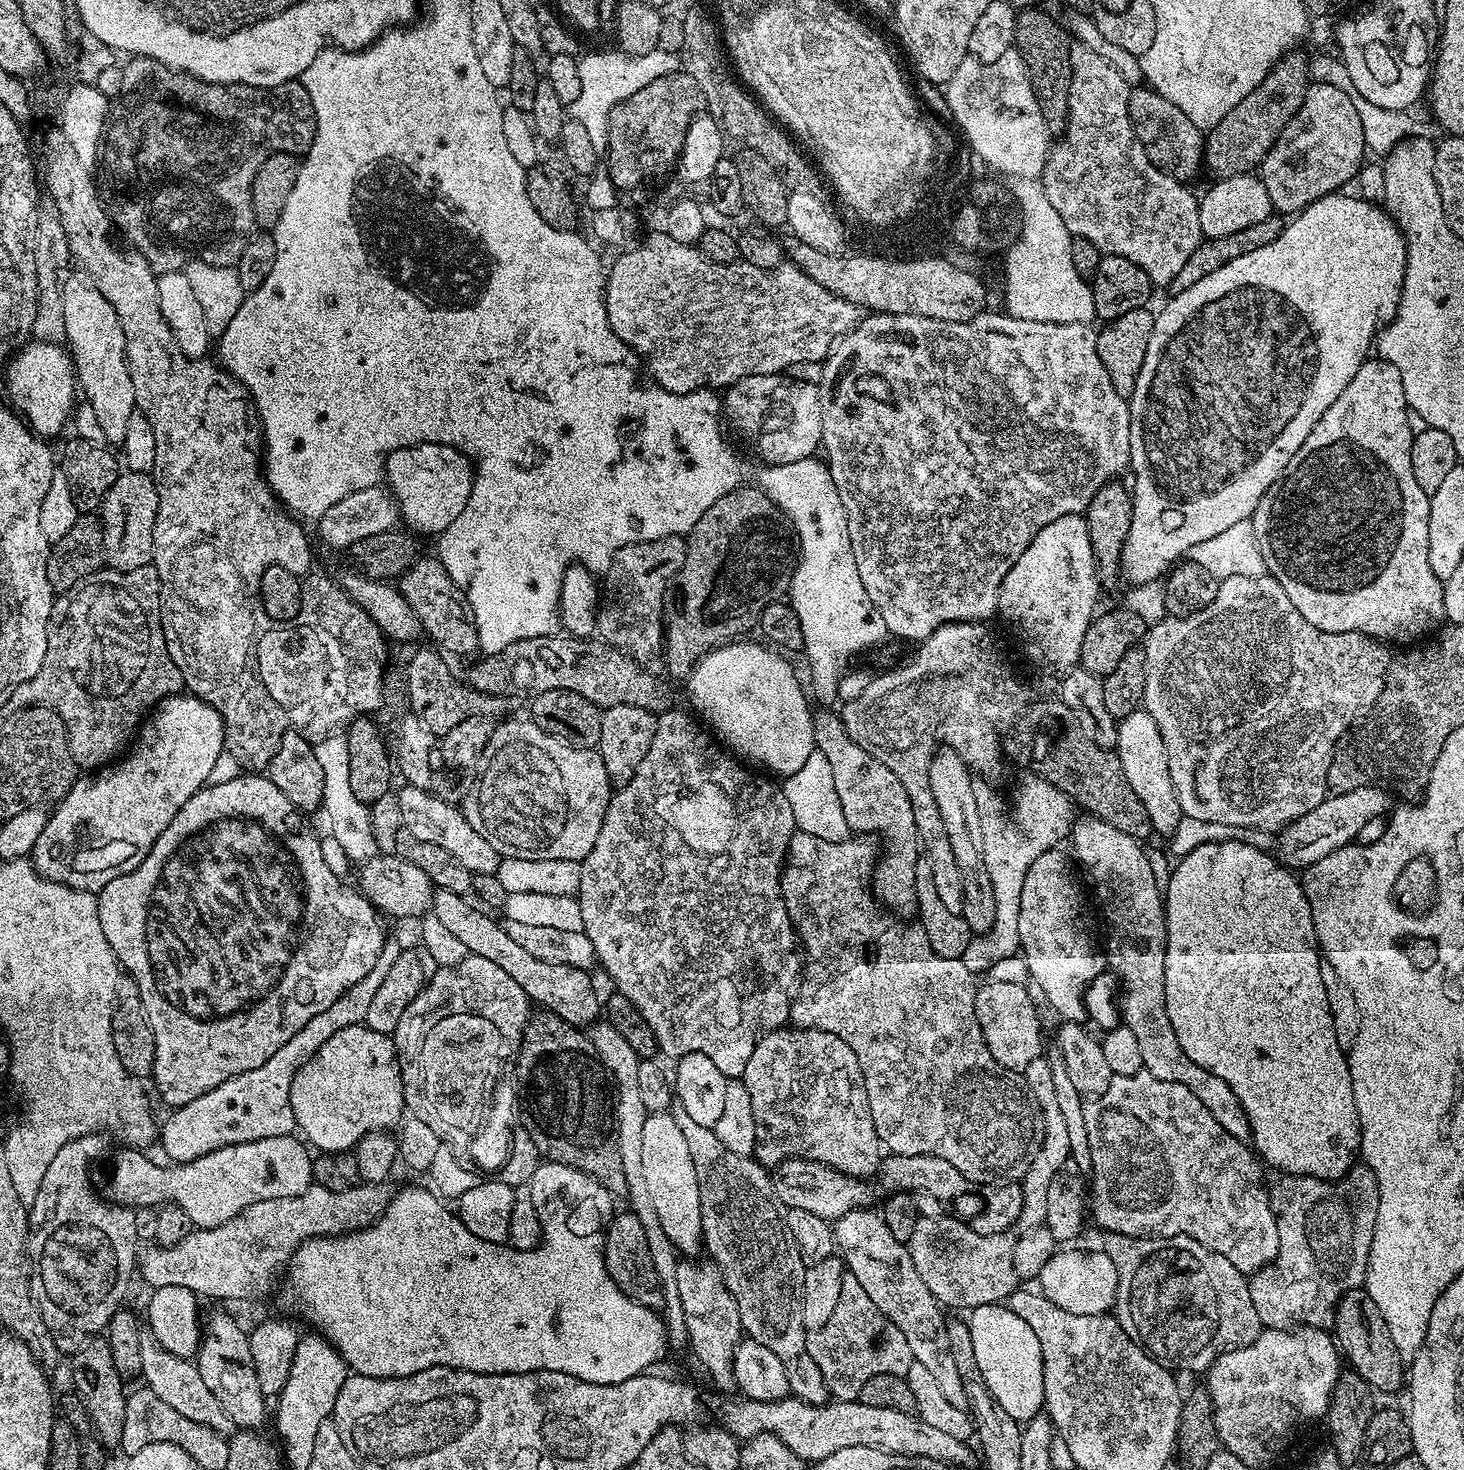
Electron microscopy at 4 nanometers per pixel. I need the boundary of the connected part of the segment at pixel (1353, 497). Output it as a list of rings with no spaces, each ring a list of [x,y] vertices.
[[[1379,358],[1365,360],[1364,365],[1358,370],[1358,374],[1354,374],[1354,378],[1350,378],[1350,386],[1346,386],[1346,390],[1342,390],[1342,394],[1338,394],[1338,398],[1334,398],[1334,406],[1330,406],[1330,410],[1326,410],[1326,414],[1322,414],[1322,418],[1318,418],[1314,430],[1310,430],[1310,438],[1306,438],[1306,442],[1302,442],[1302,450],[1298,450],[1298,454],[1292,459],[1292,464],[1287,472],[1278,478],[1278,482],[1274,482],[1274,486],[1270,486],[1270,490],[1266,490],[1262,502],[1258,502],[1258,506],[1254,510],[1251,518],[1254,526],[1254,538],[1258,542],[1258,550],[1262,554],[1262,562],[1267,575],[1272,576],[1279,582],[1282,590],[1286,590],[1286,598],[1290,598],[1290,602],[1294,602],[1294,606],[1298,609],[1298,614],[1302,614],[1302,618],[1306,618],[1306,622],[1310,622],[1310,626],[1318,626],[1318,630],[1326,630],[1327,632],[1361,632],[1381,642],[1389,642],[1388,640],[1392,639],[1416,642],[1424,638],[1419,638],[1419,636],[1426,635],[1431,628],[1437,627],[1436,629],[1439,629],[1441,627],[1444,620],[1444,581],[1436,577],[1434,570],[1430,570],[1430,496],[1429,493],[1420,489],[1418,482],[1414,478],[1414,470],[1410,467],[1410,450],[1412,449],[1412,437],[1414,435],[1411,419],[1413,420],[1413,417],[1410,415],[1410,409],[1406,402],[1406,390],[1402,390],[1402,374],[1398,374],[1398,369],[1390,366],[1390,362],[1385,360]]]

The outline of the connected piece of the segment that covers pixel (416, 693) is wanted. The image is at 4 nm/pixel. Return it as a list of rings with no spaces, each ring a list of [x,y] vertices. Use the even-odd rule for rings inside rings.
[[[435,647],[420,648],[412,656],[408,664],[408,677],[404,684],[408,687],[408,704],[411,715],[419,718],[422,726],[439,738],[445,736],[454,726],[467,720],[492,718],[492,715],[503,717],[510,704],[509,697],[482,694],[474,690],[467,682],[462,682],[448,669],[449,661]]]

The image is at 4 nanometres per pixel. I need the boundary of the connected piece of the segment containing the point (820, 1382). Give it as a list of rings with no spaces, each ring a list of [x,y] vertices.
[[[677,1107],[674,1115],[678,1122],[678,1130],[682,1130],[682,1135],[686,1137],[686,1147],[690,1149],[690,1162],[694,1162],[694,1174],[698,1174],[698,1198],[700,1199],[700,1209],[702,1210],[702,1241],[703,1247],[708,1248],[711,1259],[714,1261],[717,1270],[722,1274],[724,1285],[730,1290],[730,1294],[734,1294],[734,1298],[738,1302],[738,1314],[740,1315],[741,1329],[751,1339],[756,1340],[762,1346],[766,1346],[766,1350],[770,1350],[774,1354],[778,1354],[778,1362],[782,1362],[782,1366],[786,1368],[786,1382],[788,1383],[789,1393],[795,1399],[806,1402],[807,1404],[823,1404],[829,1399],[830,1393],[826,1382],[822,1378],[822,1370],[818,1370],[818,1366],[814,1366],[814,1358],[810,1358],[808,1353],[808,1334],[809,1329],[804,1326],[802,1318],[802,1302],[804,1301],[804,1269],[805,1264],[801,1262],[800,1255],[796,1249],[796,1243],[792,1241],[792,1236],[788,1233],[788,1223],[786,1222],[785,1207],[783,1202],[774,1194],[774,1186],[769,1169],[765,1165],[757,1162],[752,1156],[743,1156],[742,1154],[734,1154],[734,1150],[726,1150],[726,1146],[722,1146],[722,1142],[718,1142],[715,1131],[704,1126],[698,1126],[698,1122],[694,1122],[694,1118],[690,1118],[690,1114],[686,1114],[686,1110]]]

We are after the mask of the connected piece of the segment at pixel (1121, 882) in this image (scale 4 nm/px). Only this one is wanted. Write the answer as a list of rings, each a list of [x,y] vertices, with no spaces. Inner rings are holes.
[[[1084,818],[1072,829],[1070,837],[1071,851],[1077,865],[1084,867],[1092,888],[1096,891],[1096,900],[1104,911],[1104,924],[1108,927],[1108,948],[1106,944],[1106,964],[1118,981],[1118,1007],[1122,1017],[1123,1027],[1129,1028],[1138,1042],[1138,1051],[1142,1053],[1143,1071],[1154,1074],[1154,1078],[1162,1078],[1162,1082],[1178,1082],[1178,1086],[1186,1086],[1214,1118],[1222,1130],[1234,1134],[1234,1138],[1242,1141],[1249,1139],[1248,1119],[1242,1110],[1238,1098],[1234,1098],[1234,1090],[1222,1082],[1222,1078],[1214,1078],[1210,1070],[1202,1070],[1198,1062],[1190,1062],[1186,1058],[1186,1050],[1178,1046],[1178,1038],[1174,1034],[1174,1026],[1166,1014],[1166,958],[1164,943],[1166,942],[1166,918],[1164,917],[1164,897],[1162,884],[1156,881],[1156,872],[1144,853],[1145,845],[1134,839],[1130,834],[1122,834],[1122,830],[1114,830],[1106,822],[1095,818]]]

